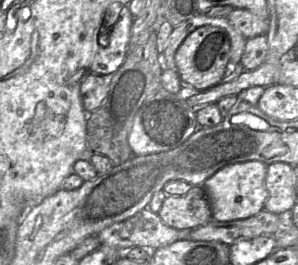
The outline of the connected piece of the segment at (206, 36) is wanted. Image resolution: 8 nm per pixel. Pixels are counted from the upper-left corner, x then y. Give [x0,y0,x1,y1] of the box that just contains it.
[175,26,230,90]

